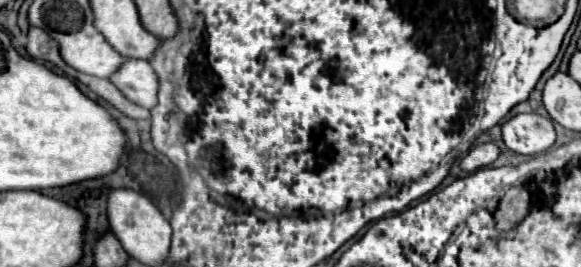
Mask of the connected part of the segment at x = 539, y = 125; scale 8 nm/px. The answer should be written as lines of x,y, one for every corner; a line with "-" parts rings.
518,114
502,124
502,140
508,150
524,156
534,156
548,150
554,140
554,124
538,114

